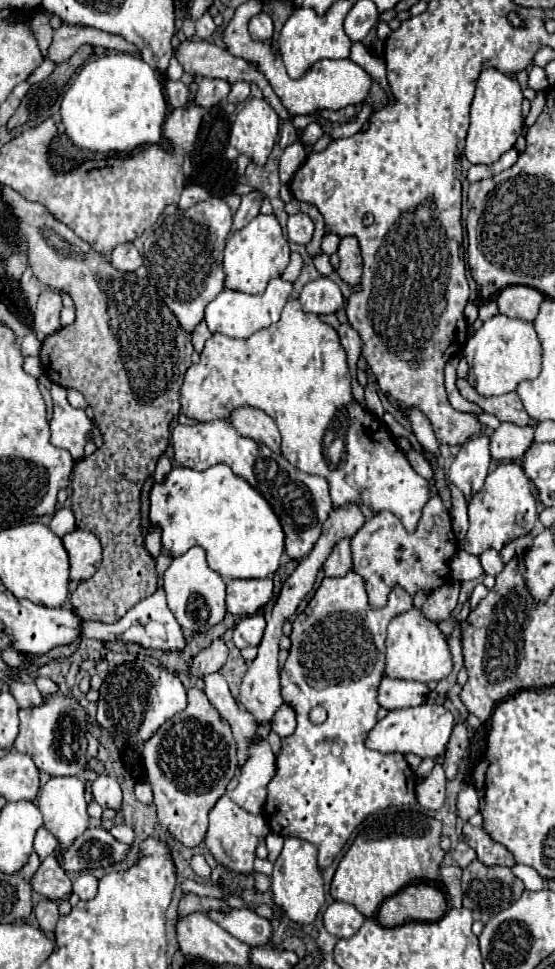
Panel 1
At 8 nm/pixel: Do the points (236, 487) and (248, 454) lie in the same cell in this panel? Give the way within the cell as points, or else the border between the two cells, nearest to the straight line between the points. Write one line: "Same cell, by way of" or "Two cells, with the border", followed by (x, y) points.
Two cells, with the border (200, 471), (207, 470), (210, 466), (215, 466), (216, 464), (226, 464), (236, 476), (243, 478), (251, 487), (254, 487), (271, 507)

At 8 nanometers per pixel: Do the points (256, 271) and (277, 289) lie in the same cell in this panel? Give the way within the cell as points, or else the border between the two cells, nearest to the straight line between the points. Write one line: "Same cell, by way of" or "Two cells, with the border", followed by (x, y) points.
Two cells, with the border (225, 289), (235, 290), (236, 292), (243, 292), (244, 294), (251, 295), (263, 294), (266, 291), (266, 288), (268, 287), (270, 280), (282, 277)

